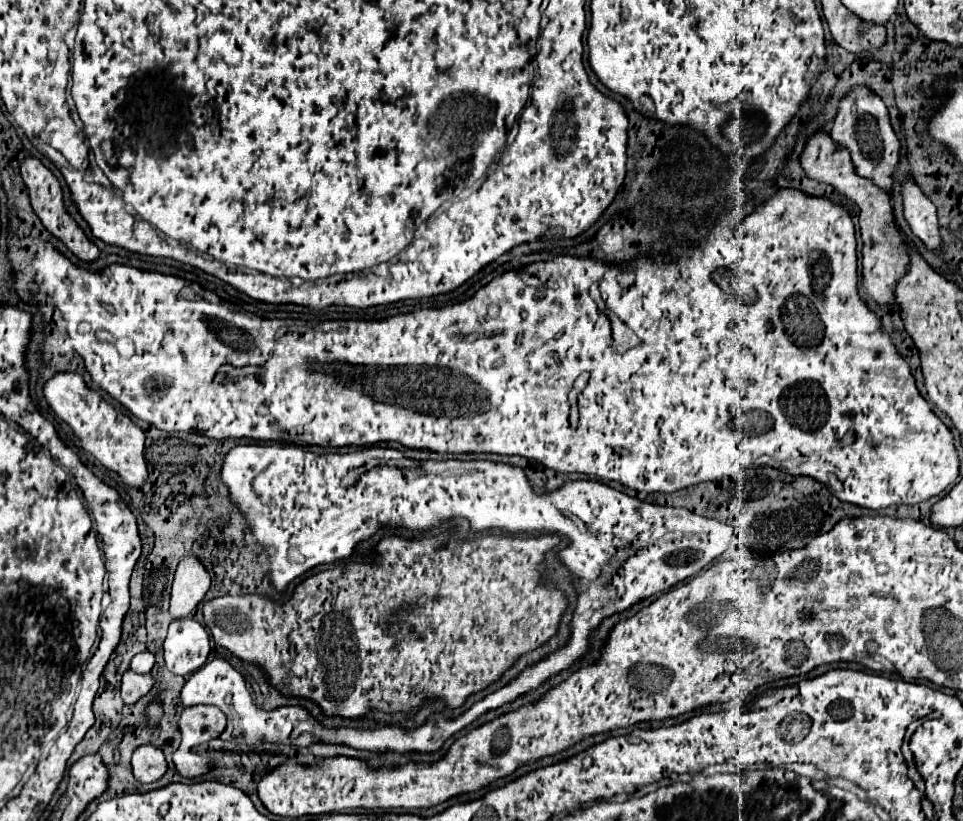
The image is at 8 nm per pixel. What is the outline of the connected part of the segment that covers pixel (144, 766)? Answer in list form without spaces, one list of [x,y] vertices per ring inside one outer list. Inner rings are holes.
[[[141,745],[133,751],[131,771],[139,783],[153,783],[167,771],[165,755],[155,745]]]

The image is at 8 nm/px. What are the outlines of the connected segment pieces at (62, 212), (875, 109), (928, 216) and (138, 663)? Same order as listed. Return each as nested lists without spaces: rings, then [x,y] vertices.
[[[27,157],[21,165],[21,177],[29,189],[29,197],[31,197],[31,205],[33,211],[37,213],[37,217],[43,221],[45,229],[51,231],[55,237],[59,237],[79,259],[83,261],[93,261],[99,257],[99,249],[97,245],[85,235],[85,231],[77,225],[77,221],[69,215],[69,211],[65,209],[65,201],[63,201],[63,189],[59,179],[35,157]]]
[[[857,85],[851,91],[847,91],[839,101],[839,111],[831,129],[831,137],[837,143],[841,143],[841,147],[847,147],[851,151],[859,175],[869,177],[881,189],[891,193],[891,173],[899,159],[901,143],[889,123],[887,107],[877,93],[873,93],[867,85]]]
[[[905,177],[905,181],[901,183],[901,193],[903,193],[905,221],[909,223],[913,235],[919,237],[931,251],[935,251],[941,239],[933,203],[923,195],[923,191],[911,177]]]
[[[143,651],[143,653],[137,653],[137,655],[131,659],[131,669],[137,671],[137,673],[149,673],[151,667],[153,667],[153,663],[155,663],[153,653]]]

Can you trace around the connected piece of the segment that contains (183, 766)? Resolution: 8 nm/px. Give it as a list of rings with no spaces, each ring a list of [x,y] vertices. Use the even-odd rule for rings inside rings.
[[[179,747],[173,755],[173,761],[175,761],[177,771],[187,779],[203,775],[207,771],[207,765],[209,765],[207,759],[199,757],[197,753],[193,753],[193,749],[187,749],[187,747]]]

